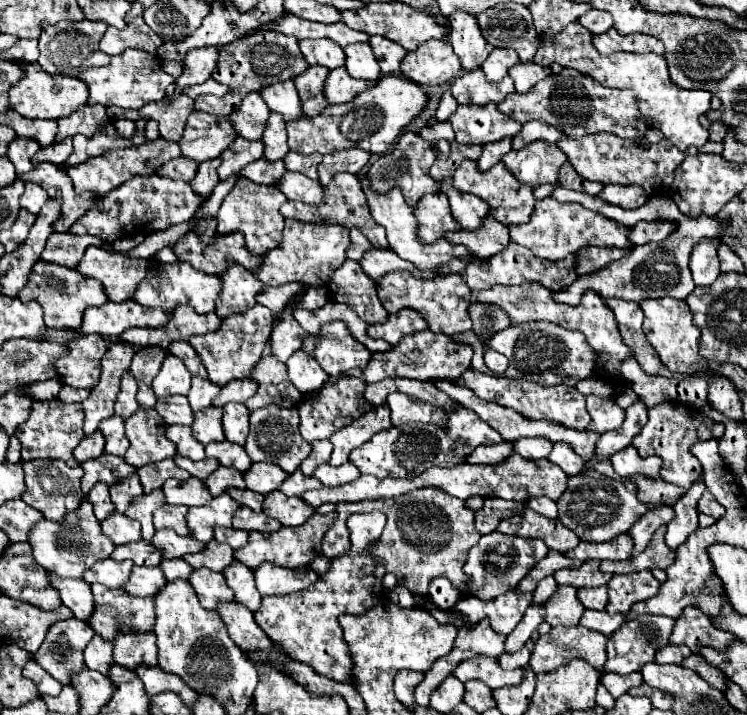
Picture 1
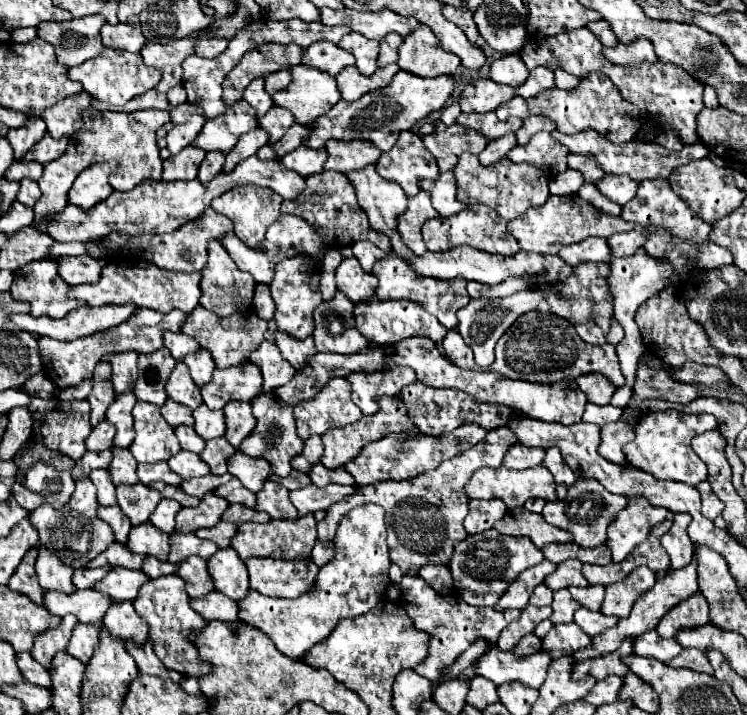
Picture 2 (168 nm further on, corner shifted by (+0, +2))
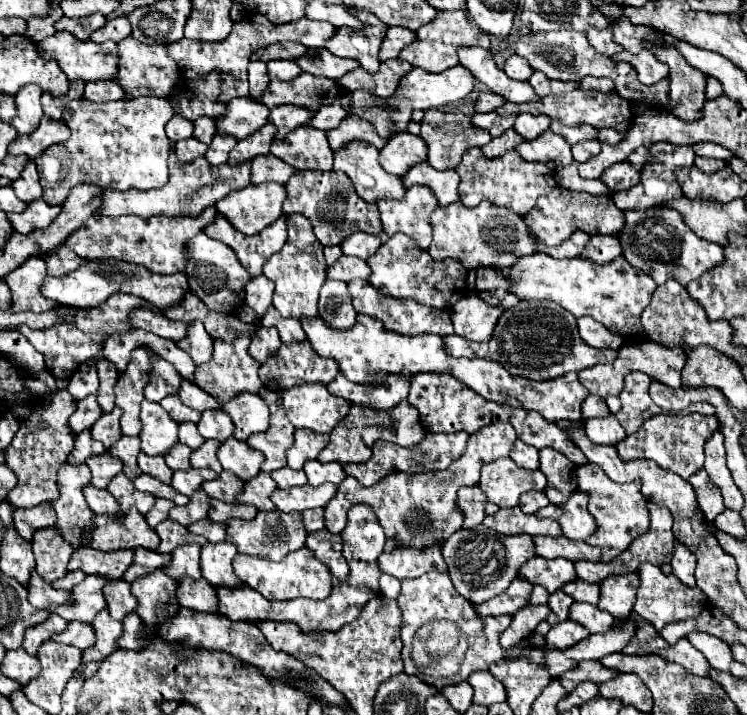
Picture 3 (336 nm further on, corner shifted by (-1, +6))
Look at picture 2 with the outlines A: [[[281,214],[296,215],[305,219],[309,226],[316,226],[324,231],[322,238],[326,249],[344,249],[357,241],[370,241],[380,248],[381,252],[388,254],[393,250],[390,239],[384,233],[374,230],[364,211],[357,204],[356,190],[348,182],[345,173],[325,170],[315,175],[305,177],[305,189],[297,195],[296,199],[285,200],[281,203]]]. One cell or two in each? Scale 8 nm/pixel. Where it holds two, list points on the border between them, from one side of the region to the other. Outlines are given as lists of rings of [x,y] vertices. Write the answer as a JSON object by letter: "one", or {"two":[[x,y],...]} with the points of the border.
{"A":"one"}

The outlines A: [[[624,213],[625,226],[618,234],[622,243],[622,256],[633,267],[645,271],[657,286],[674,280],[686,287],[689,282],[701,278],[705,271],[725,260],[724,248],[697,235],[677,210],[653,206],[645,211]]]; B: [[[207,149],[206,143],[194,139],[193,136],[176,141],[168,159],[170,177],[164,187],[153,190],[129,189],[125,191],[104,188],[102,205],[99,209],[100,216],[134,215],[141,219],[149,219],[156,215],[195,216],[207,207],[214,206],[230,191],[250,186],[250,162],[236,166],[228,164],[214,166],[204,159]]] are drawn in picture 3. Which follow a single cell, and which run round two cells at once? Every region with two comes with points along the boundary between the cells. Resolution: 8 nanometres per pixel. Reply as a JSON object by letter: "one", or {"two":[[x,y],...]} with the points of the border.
{"A":"one","B":{"two":[[173,147],[176,159],[181,164],[191,162],[200,156],[203,157]]}}

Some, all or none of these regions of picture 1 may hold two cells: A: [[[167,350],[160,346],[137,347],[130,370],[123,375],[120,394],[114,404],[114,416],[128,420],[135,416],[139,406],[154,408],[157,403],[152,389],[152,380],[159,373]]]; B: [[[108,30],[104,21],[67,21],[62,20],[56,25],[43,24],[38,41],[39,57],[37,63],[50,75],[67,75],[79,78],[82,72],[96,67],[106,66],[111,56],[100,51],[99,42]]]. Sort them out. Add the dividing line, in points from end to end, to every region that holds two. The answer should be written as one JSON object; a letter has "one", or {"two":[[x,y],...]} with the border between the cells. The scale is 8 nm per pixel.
{"A":{"two":[[130,370],[136,383],[135,401],[139,405]]},"B":"one"}

